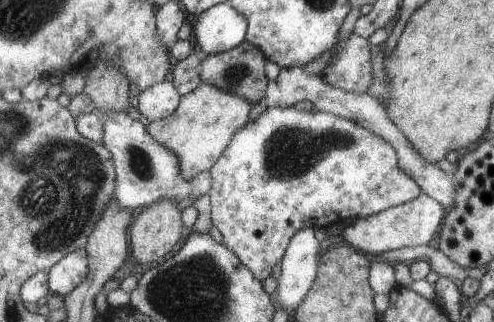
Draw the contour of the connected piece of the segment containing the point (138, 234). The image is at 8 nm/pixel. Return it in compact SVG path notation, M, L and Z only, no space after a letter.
M161 200L138 211L138 216L130 226L132 254L139 264L153 264L167 256L183 236L183 210L173 200Z

